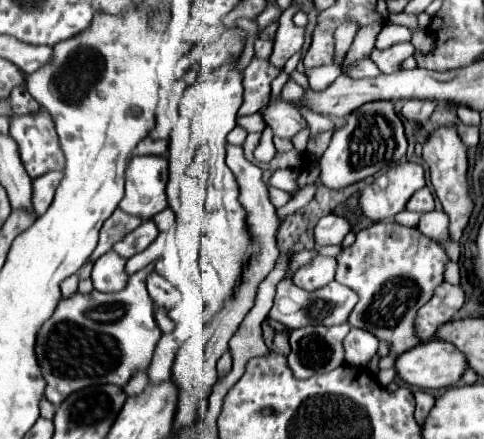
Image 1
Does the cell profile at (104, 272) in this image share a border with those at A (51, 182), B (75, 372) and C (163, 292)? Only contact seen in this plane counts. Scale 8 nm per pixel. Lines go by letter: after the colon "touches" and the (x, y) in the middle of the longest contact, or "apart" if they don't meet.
A: apart
B: touches (113, 292)
C: apart

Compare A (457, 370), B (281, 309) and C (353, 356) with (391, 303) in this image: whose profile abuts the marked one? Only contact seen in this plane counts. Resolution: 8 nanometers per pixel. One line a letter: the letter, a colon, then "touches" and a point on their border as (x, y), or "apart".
A: touches (409, 348)
B: touches (353, 291)
C: touches (367, 331)

